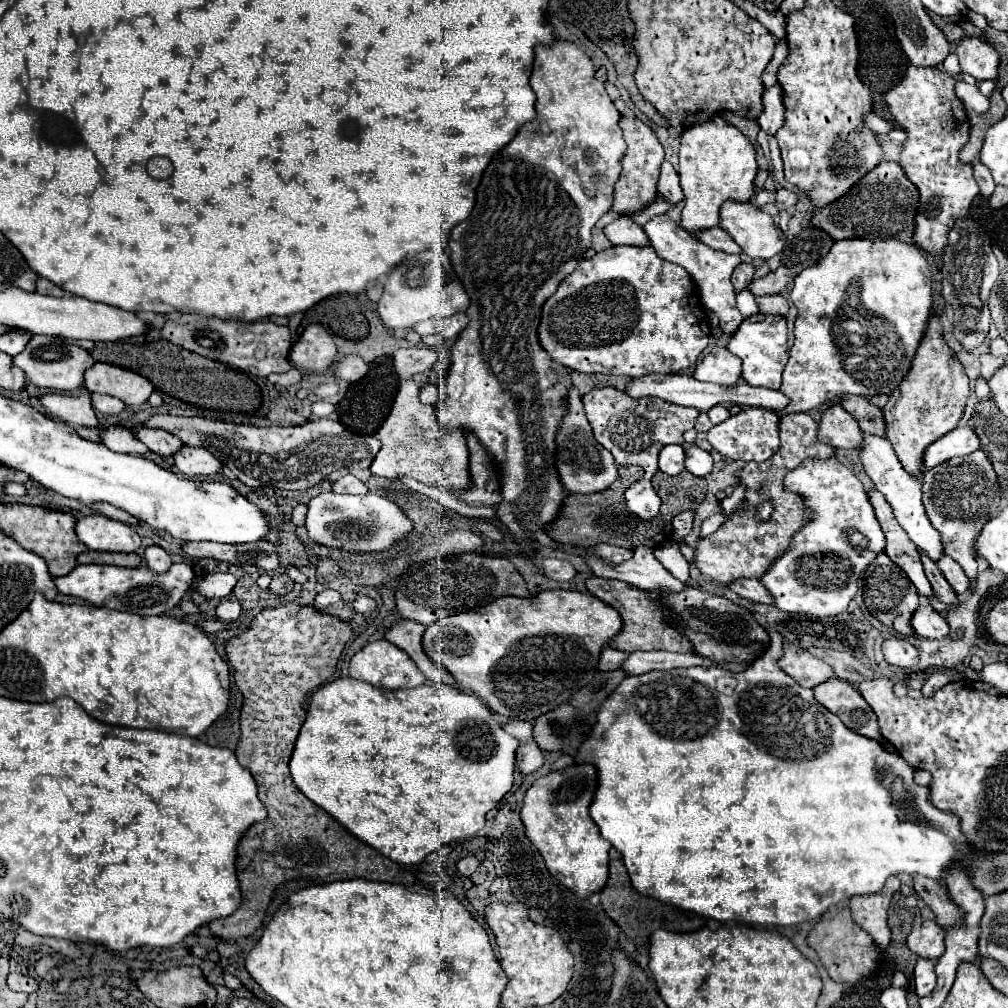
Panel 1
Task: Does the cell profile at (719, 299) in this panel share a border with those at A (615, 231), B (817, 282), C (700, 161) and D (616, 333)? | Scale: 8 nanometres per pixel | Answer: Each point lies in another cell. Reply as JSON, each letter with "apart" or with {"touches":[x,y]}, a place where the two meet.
{"A":{"touches":[646,235]},"B":"apart","C":{"touches":[687,231]},"D":{"touches":[686,271]}}

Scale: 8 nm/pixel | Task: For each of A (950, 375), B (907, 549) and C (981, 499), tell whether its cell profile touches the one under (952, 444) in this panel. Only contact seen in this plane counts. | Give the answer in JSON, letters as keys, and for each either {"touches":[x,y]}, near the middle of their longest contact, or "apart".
{"A":{"touches":[934,442]},"B":"apart","C":{"touches":[950,458]}}

